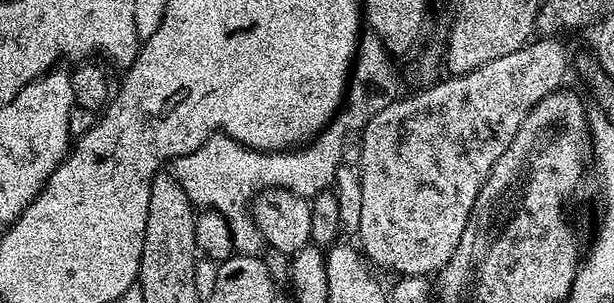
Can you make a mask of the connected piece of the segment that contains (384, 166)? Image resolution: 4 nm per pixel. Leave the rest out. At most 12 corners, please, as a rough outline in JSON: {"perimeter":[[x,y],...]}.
{"perimeter":[[540,37],[360,139],[369,264],[435,276],[570,55]]}

